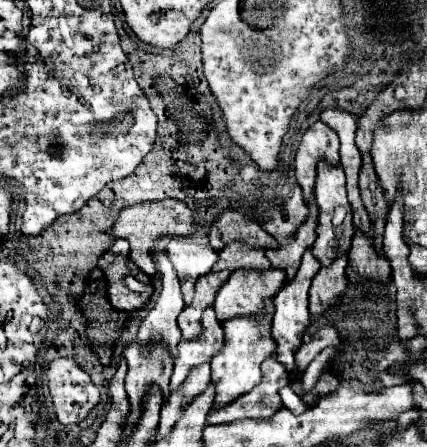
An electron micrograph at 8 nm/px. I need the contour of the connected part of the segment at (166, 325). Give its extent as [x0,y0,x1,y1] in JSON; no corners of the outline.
[138,250,184,356]

